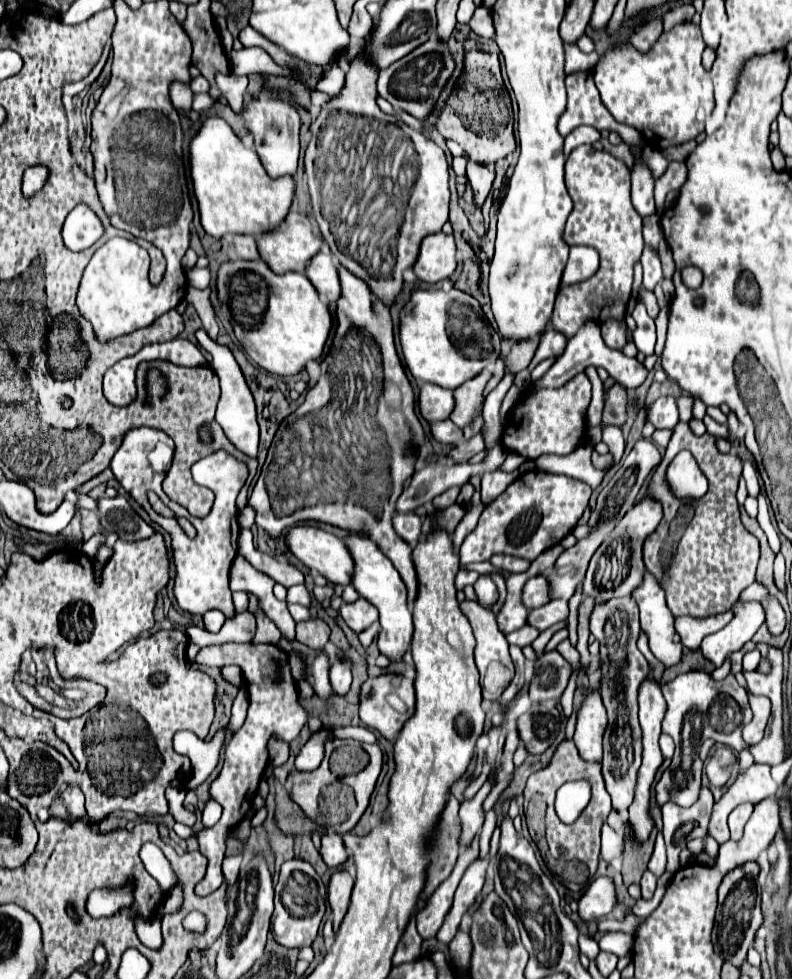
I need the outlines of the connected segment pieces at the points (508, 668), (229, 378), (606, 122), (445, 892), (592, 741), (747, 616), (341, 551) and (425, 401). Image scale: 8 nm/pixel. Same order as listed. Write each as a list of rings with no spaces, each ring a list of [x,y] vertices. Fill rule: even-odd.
[[[464,600],[460,602],[460,610],[464,612],[464,616],[468,618],[474,638],[476,638],[476,648],[474,648],[474,660],[480,672],[480,686],[482,686],[482,698],[484,702],[494,702],[502,696],[502,692],[508,688],[508,684],[514,678],[514,664],[510,660],[508,654],[508,642],[506,636],[498,630],[496,624],[496,616],[490,610],[484,610],[482,606],[478,606],[472,600]]]
[[[198,330],[195,333],[195,337],[199,346],[208,350],[212,354],[212,370],[216,372],[216,376],[220,378],[220,388],[222,388],[222,394],[220,394],[220,402],[218,402],[218,410],[216,410],[216,422],[222,426],[222,430],[226,432],[228,440],[238,448],[242,450],[244,454],[248,456],[256,456],[258,454],[258,422],[256,422],[256,408],[254,408],[254,398],[252,398],[252,392],[240,372],[240,366],[238,362],[234,360],[232,352],[226,348],[226,346],[220,346],[216,344],[214,340],[210,340],[210,336],[204,332],[204,330]]]
[[[584,70],[584,72],[572,72],[566,76],[566,88],[568,88],[568,108],[566,112],[560,116],[560,122],[558,122],[558,130],[562,136],[570,134],[576,126],[582,126],[582,124],[588,124],[596,130],[608,130],[608,132],[618,132],[620,138],[628,144],[628,146],[644,146],[644,138],[642,134],[636,130],[636,128],[630,128],[630,126],[624,126],[624,124],[618,124],[606,110],[606,106],[600,102],[600,94],[596,90],[596,84],[594,84],[594,78],[592,78],[592,70]]]
[[[478,838],[476,842],[472,842],[472,846],[466,852],[460,852],[458,862],[452,870],[452,874],[442,882],[442,886],[438,886],[438,890],[428,898],[428,904],[422,912],[418,912],[418,934],[428,940],[434,938],[436,932],[440,930],[440,926],[444,924],[444,916],[448,914],[448,910],[452,908],[452,898],[456,892],[456,886],[464,874],[464,870],[468,868],[468,862],[478,854]]]
[[[592,690],[584,696],[582,706],[576,712],[576,732],[574,744],[582,760],[600,762],[602,760],[602,736],[606,726],[606,710],[598,690]]]
[[[736,602],[732,610],[736,614],[732,622],[702,640],[702,656],[710,662],[722,664],[726,654],[740,650],[764,624],[764,610],[760,610],[758,602]]]
[[[292,526],[284,534],[288,550],[310,570],[320,572],[332,584],[350,584],[352,556],[344,542],[316,526]]]
[[[420,384],[418,388],[420,388],[420,392],[418,392],[420,414],[428,422],[446,420],[450,416],[450,412],[452,412],[452,406],[454,406],[452,390],[440,388],[436,384]]]

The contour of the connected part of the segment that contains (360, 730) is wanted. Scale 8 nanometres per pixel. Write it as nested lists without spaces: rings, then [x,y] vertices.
[[[346,726],[333,731],[333,736],[341,739],[354,739],[362,743],[373,744],[376,736],[373,731],[362,726]]]

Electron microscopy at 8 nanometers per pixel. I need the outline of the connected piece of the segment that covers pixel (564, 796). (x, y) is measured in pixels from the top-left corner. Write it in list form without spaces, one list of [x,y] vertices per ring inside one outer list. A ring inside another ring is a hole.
[[[586,780],[570,781],[556,794],[556,814],[562,822],[574,822],[590,802],[590,784]]]

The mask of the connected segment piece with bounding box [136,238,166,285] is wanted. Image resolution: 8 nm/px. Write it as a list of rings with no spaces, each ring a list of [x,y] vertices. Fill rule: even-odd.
[[[136,238],[136,242],[138,242],[142,248],[146,248],[148,251],[151,259],[149,279],[153,285],[158,285],[161,282],[166,269],[166,261],[164,256],[162,256],[162,252],[160,252],[156,246],[152,246],[150,242],[146,242],[146,240],[140,240],[140,238]]]

